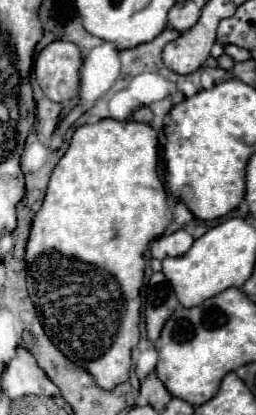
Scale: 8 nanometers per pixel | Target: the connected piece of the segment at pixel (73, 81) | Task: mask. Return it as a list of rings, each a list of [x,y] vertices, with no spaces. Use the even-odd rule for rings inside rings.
[[[49,43],[35,61],[35,77],[43,93],[55,103],[77,97],[81,63],[81,53],[75,43]]]

